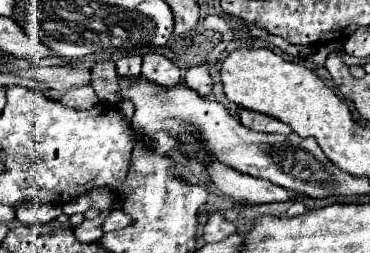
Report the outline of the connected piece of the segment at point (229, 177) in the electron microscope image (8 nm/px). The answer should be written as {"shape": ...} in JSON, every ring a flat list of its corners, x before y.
{"shape":[[211,154,207,158,209,158,209,164,207,164,205,172,211,178,211,182,215,184,215,188,219,192,235,198,237,202,241,202,245,206,255,206,255,204,289,200,287,190,283,190,267,180,259,180,259,178,241,174,241,172,233,170,231,166,225,166,223,162,215,160]]}

